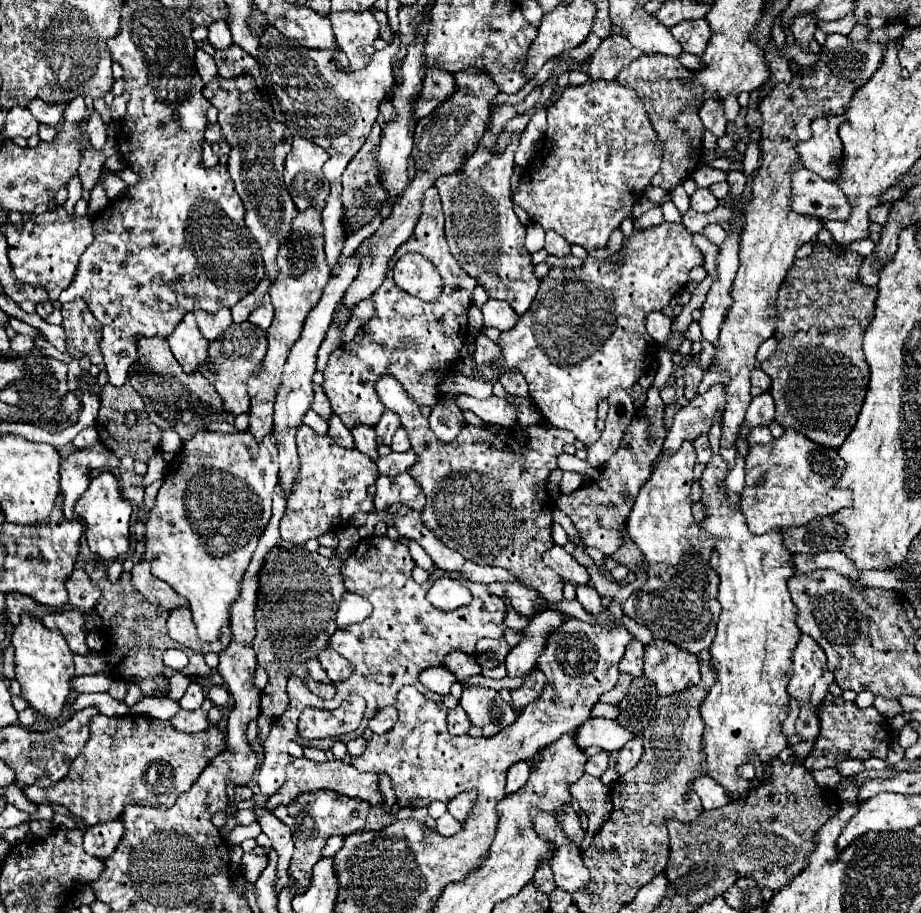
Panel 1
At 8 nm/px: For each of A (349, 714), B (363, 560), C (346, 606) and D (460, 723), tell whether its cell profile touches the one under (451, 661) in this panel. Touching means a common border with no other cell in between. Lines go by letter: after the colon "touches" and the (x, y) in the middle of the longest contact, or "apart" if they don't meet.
A: apart
B: touches (454, 651)
C: apart
D: apart

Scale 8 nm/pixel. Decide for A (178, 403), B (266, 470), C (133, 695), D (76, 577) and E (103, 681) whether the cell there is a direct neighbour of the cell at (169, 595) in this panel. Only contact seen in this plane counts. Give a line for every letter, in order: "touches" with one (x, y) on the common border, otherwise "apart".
A: apart
B: touches (166, 582)
C: apart
D: apart
E: apart

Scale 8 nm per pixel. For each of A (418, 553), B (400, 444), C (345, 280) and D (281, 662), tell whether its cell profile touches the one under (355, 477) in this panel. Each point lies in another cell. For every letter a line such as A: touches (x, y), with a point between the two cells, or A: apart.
A: apart
B: apart
C: touches (299, 464)
D: touches (294, 544)

